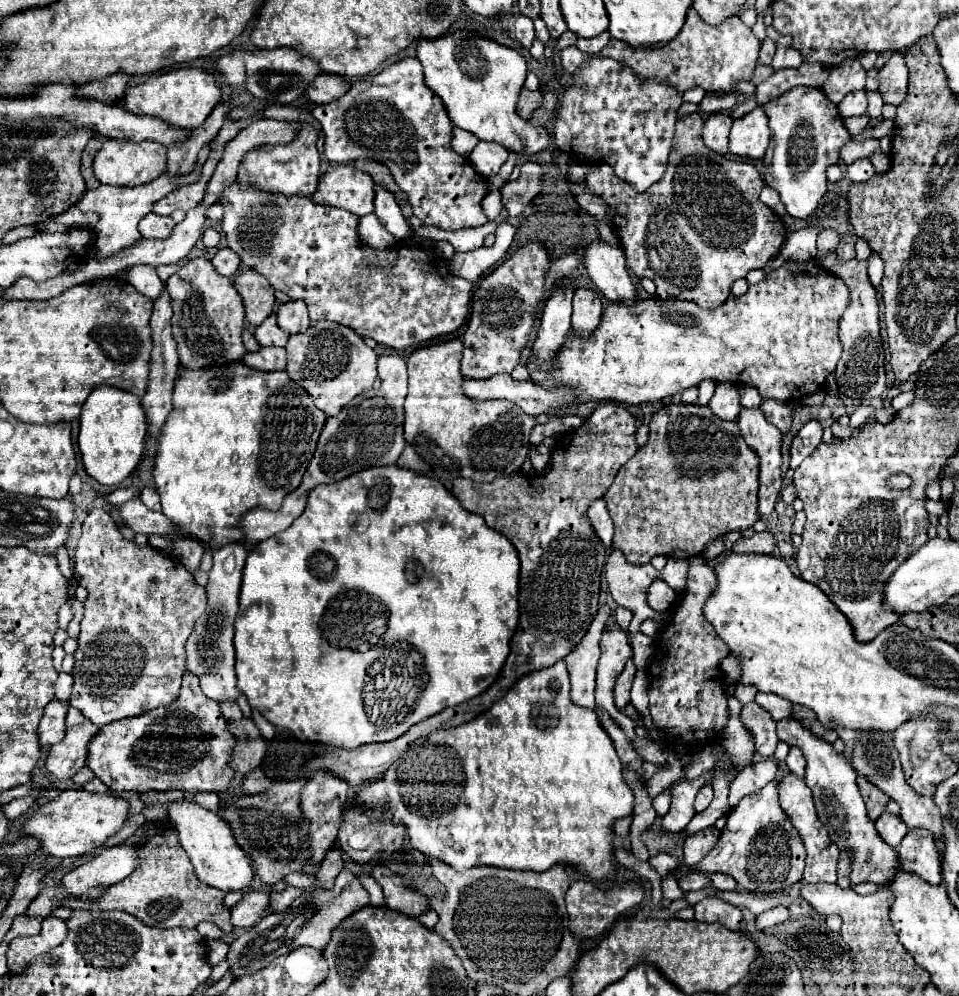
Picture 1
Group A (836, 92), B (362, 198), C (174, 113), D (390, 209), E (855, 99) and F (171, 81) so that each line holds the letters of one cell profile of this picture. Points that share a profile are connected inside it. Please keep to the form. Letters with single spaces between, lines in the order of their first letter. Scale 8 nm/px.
A
B
C F
D
E

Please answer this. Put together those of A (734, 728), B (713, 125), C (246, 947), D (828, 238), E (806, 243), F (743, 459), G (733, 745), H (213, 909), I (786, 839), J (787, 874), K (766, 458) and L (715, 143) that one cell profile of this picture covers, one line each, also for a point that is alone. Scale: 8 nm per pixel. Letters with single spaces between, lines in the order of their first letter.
A G
B L
C
D
E
F
H
I J
K

